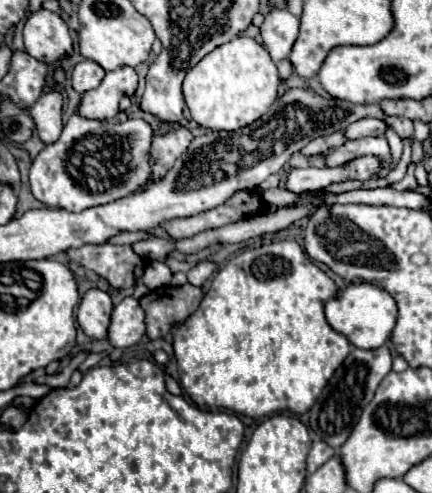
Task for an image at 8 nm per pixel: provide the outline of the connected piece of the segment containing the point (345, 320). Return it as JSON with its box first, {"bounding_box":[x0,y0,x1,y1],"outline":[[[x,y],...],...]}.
{"bounding_box":[324,282,398,350],"outline":[[[360,282],[360,284],[348,284],[334,298],[330,298],[324,304],[324,312],[326,312],[328,324],[336,332],[344,334],[354,346],[370,350],[370,348],[380,348],[386,342],[386,338],[390,336],[396,324],[398,308],[394,298],[386,290],[368,282]]]}

